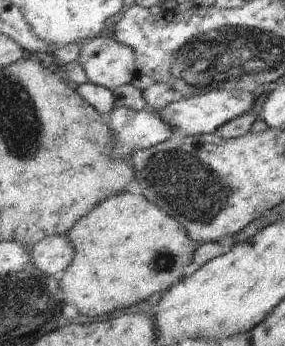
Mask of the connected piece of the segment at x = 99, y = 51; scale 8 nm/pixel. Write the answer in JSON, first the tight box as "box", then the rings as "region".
{"box":[78,35,138,91],"region":[[[101,35],[82,42],[78,61],[90,82],[112,91],[133,82],[138,72],[133,48]]]}

